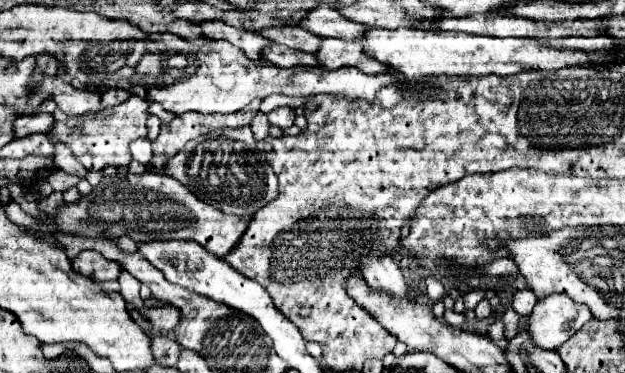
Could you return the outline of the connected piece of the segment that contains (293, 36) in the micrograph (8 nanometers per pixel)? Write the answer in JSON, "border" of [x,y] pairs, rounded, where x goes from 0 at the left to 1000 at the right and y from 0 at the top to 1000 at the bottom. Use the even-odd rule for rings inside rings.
{"border":[[[435,72],[413,88],[438,115],[458,115],[464,131],[486,137],[486,142],[506,142],[506,131],[512,126],[512,99],[480,72]]]}

